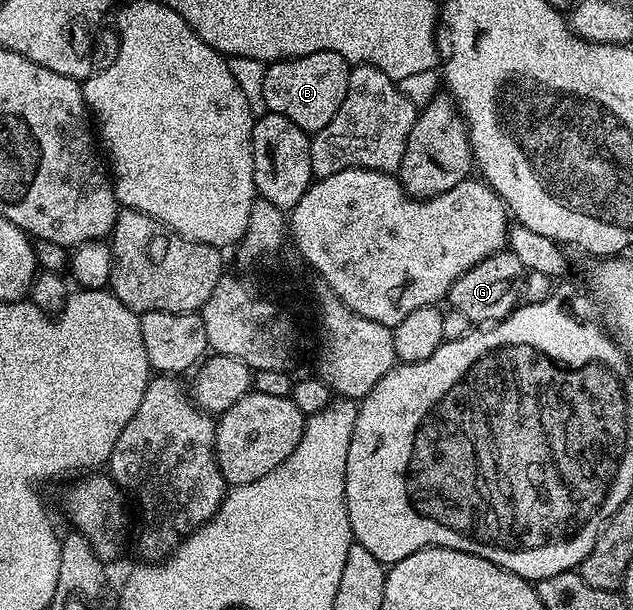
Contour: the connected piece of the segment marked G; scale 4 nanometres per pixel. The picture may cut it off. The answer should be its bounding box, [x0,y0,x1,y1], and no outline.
[448,248,524,324]

